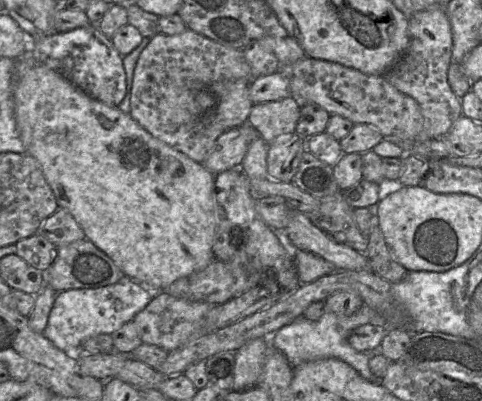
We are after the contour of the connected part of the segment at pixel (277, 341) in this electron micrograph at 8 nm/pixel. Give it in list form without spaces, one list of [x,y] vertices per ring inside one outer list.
[[[363,304],[350,317],[337,315],[333,312],[325,312],[316,321],[301,317],[272,334],[269,337],[269,342],[271,346],[284,354],[293,367],[309,361],[337,358],[352,366],[364,379],[370,382],[379,382],[380,378],[376,377],[370,370],[370,355],[366,352],[355,350],[348,343],[350,332],[358,326],[365,324],[374,324],[389,328],[388,321],[381,314]]]

